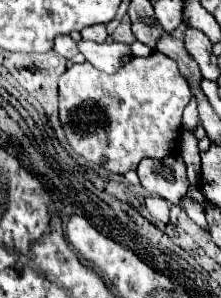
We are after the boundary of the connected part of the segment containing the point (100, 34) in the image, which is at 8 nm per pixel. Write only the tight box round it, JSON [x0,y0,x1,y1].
[80,24,108,42]

